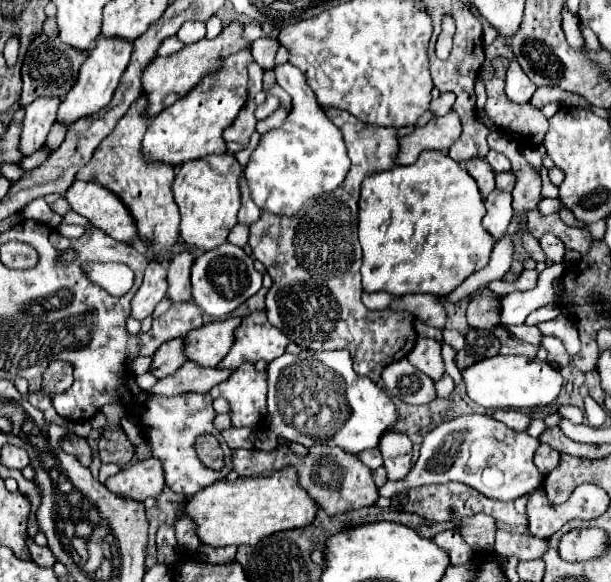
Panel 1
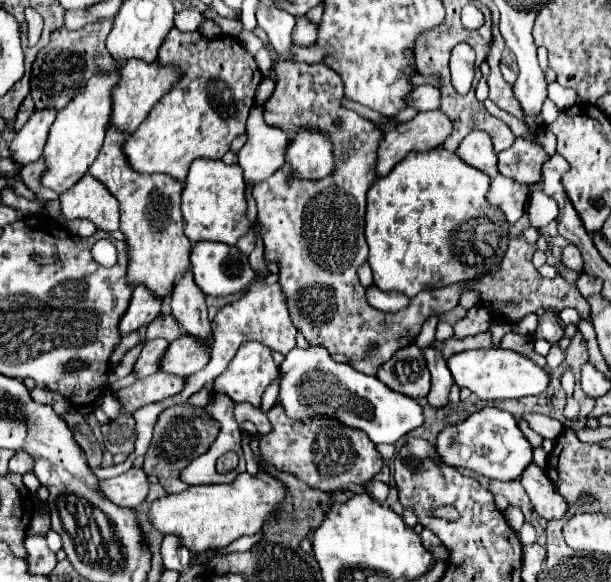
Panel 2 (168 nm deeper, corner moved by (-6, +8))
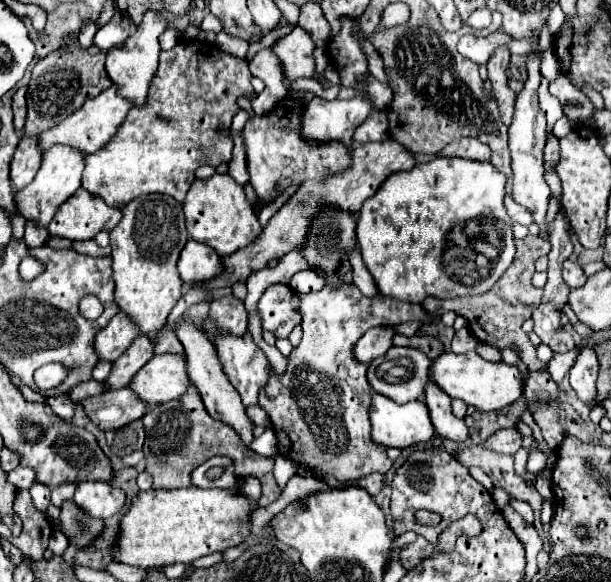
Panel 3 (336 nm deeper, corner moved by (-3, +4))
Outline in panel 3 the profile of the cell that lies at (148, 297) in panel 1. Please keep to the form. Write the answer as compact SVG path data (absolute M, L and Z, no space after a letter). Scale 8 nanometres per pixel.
M116 314L106 328L102 328L98 334L96 334L96 340L94 340L94 352L100 360L106 360L106 362L114 362L128 346L130 342L138 336L138 330L136 326L128 320L128 316L124 314Z

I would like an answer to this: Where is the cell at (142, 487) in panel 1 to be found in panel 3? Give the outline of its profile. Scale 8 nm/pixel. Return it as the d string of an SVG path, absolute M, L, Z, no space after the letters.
M80 482L74 498L78 508L88 512L92 518L110 518L124 506L124 492L114 484L104 482Z

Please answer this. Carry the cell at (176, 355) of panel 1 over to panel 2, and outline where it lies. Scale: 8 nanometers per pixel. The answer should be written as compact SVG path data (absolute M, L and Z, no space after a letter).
M155 338L155 340L145 342L145 348L135 362L135 374L139 378L159 372L159 356L163 356L163 350L167 350L167 344L169 342L163 338Z

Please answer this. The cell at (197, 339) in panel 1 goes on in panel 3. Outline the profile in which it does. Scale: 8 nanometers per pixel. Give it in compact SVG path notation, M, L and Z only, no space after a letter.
M154 356L130 380L128 388L148 406L178 398L188 388L188 374L180 356Z

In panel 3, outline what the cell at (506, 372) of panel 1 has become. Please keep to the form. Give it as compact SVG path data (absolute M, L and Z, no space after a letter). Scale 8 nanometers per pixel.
M450 350L442 352L440 358L432 362L430 380L450 398L460 398L468 406L474 406L476 410L484 410L484 412L506 408L508 404L516 402L524 394L522 378L516 366L510 366L506 362L498 362L498 364L488 362L476 352L466 352L466 354L454 354Z

